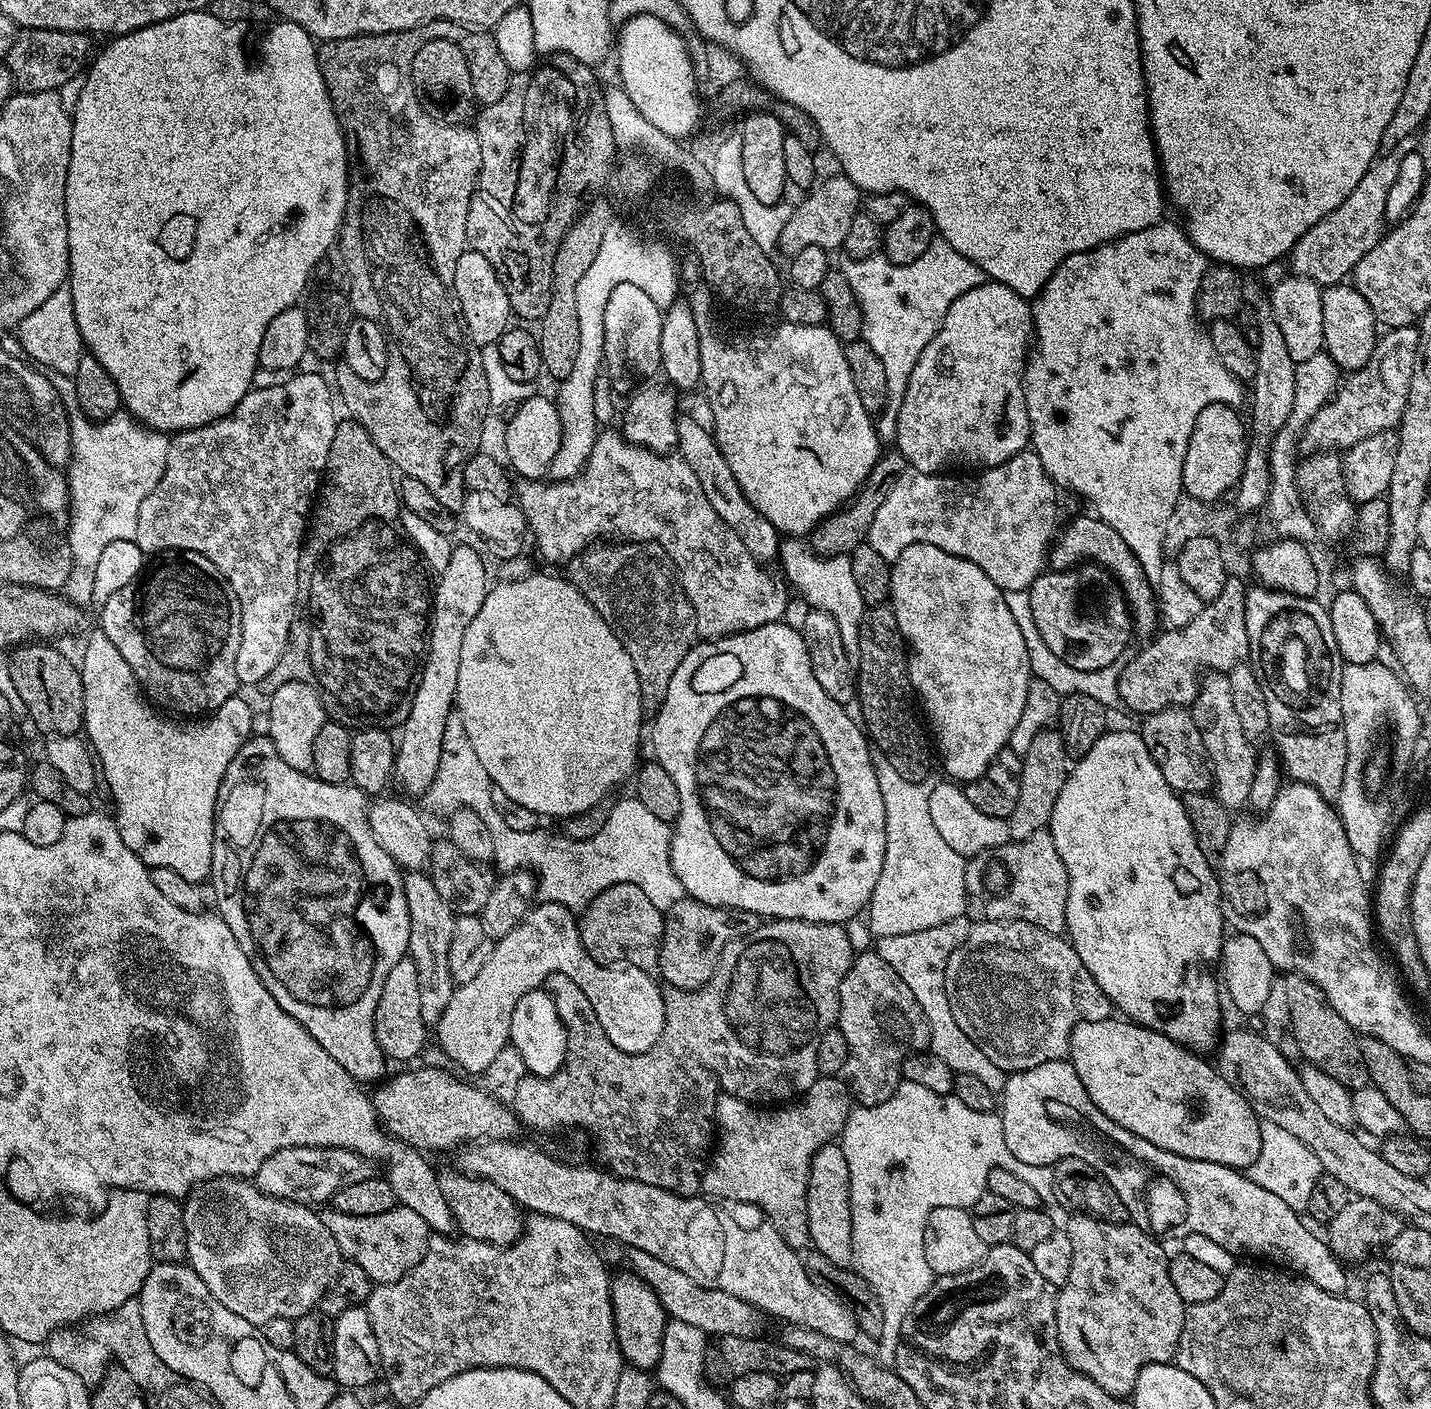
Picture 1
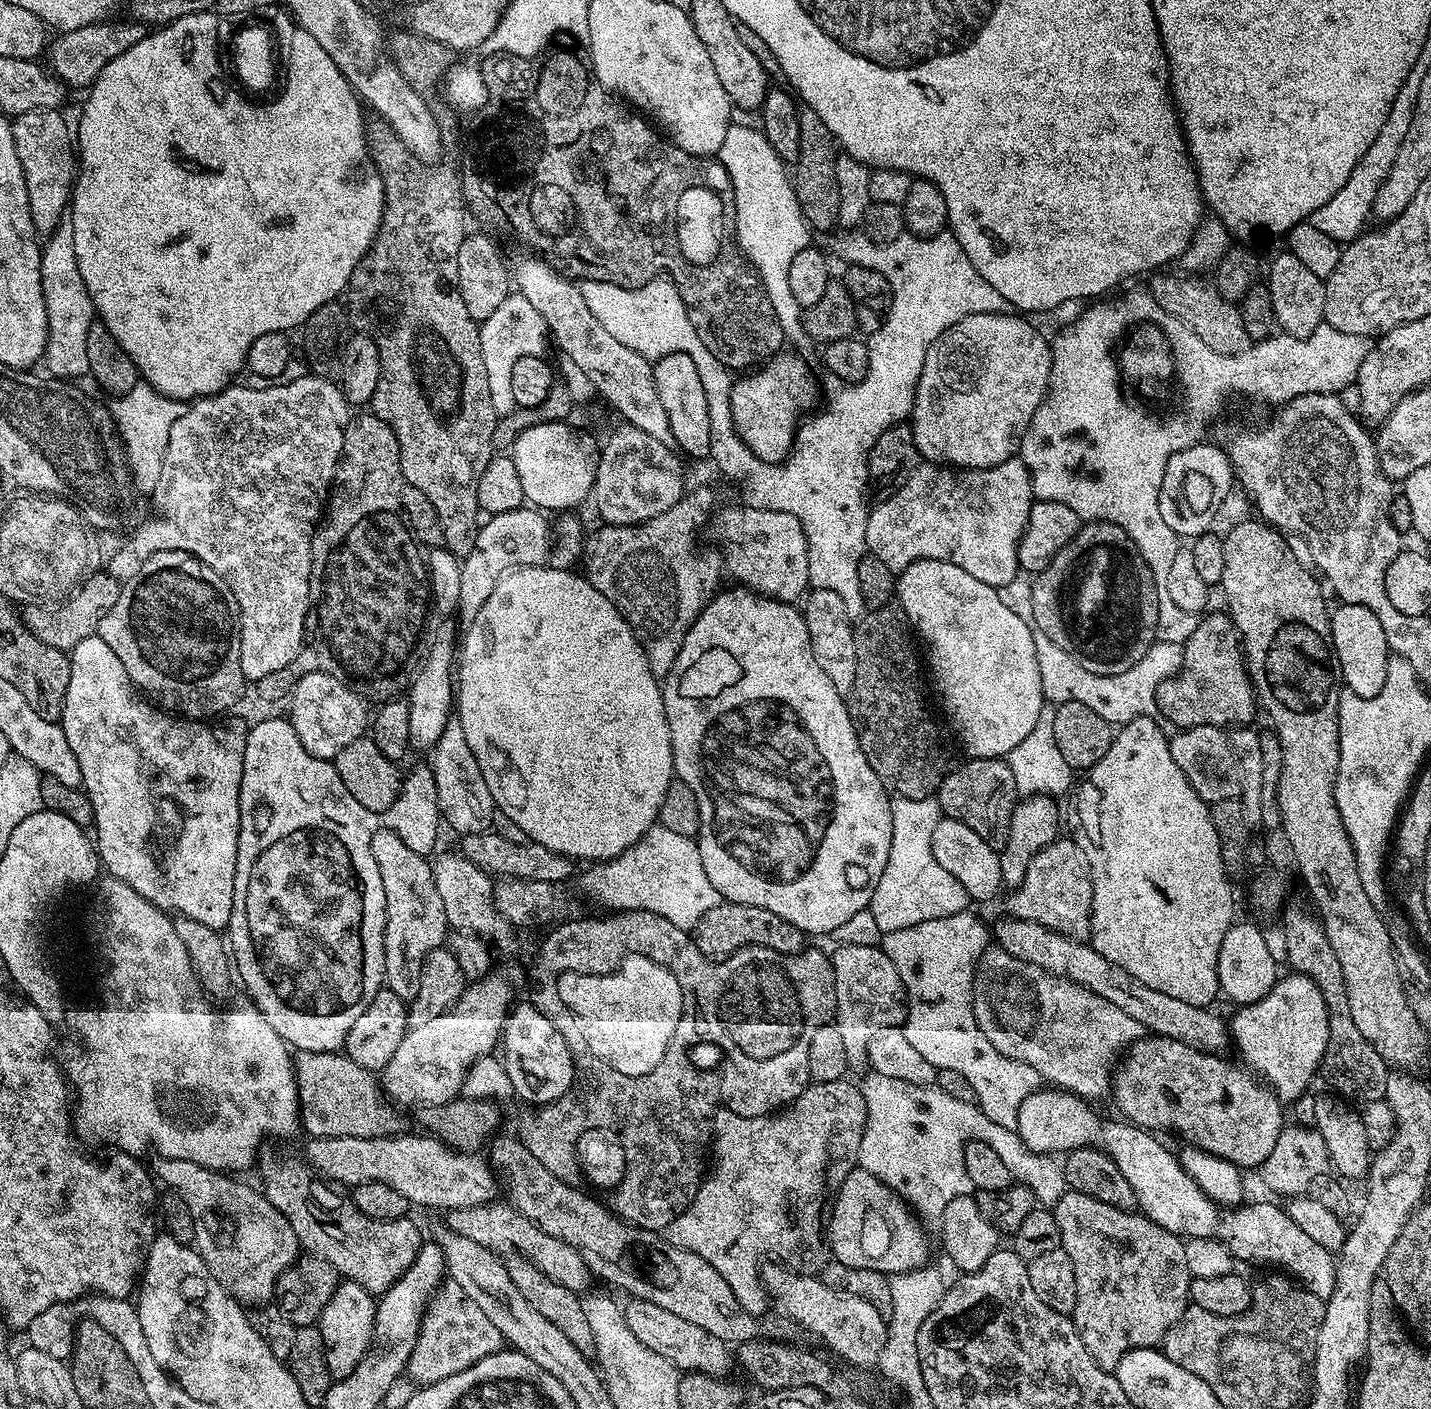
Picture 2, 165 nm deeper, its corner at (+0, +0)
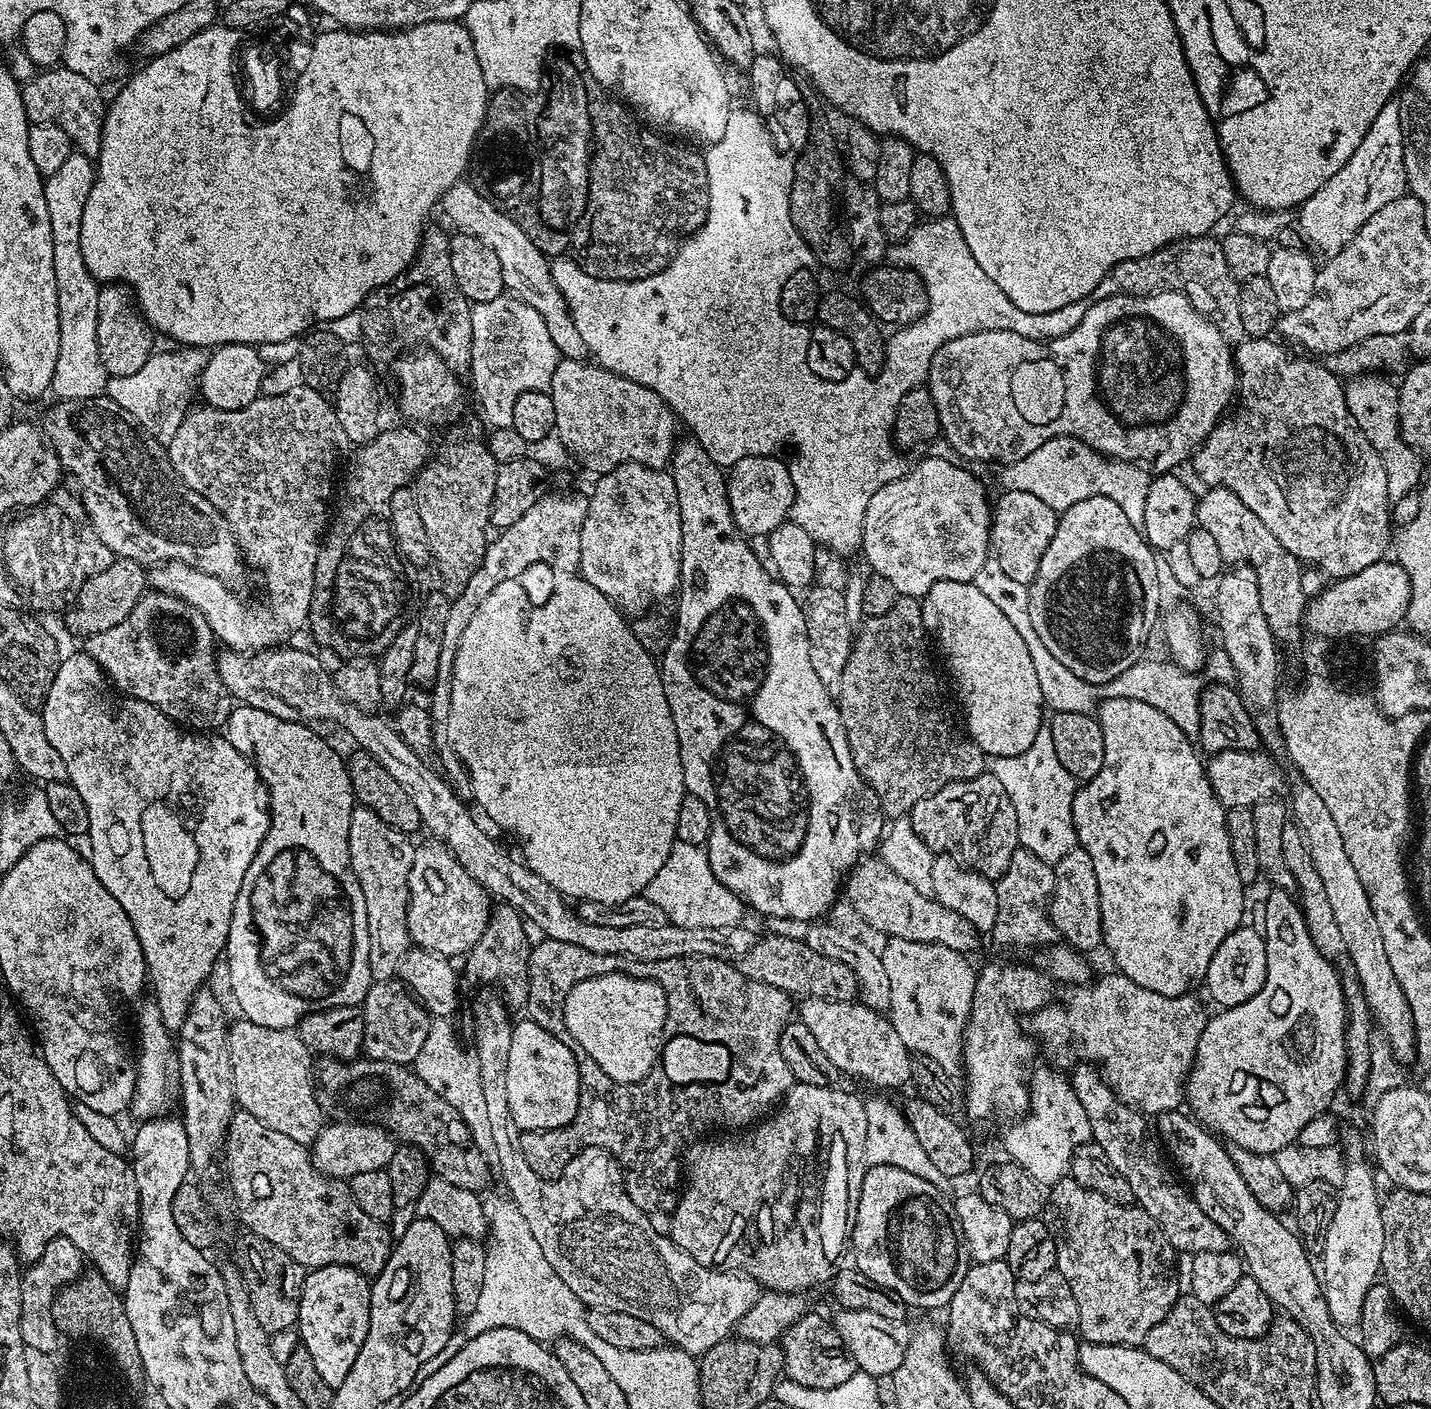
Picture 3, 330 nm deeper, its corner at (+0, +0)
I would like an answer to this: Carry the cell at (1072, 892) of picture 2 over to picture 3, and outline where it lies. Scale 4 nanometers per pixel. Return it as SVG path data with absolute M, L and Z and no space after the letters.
M1076 847L1054 865L1056 885L1052 898L1048 902L1048 917L1052 919L1057 933L1063 943L1073 947L1078 952L1092 954L1104 942L1102 930L1102 910L1098 898L1098 878L1094 874L1094 862L1090 862L1090 854L1082 847Z

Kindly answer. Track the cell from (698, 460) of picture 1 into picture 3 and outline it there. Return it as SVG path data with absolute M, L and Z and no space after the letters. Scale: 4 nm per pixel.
M457 182L450 185L442 201L443 208L449 222L454 226L453 229L486 242L486 246L494 250L494 255L502 265L505 289L512 296L538 310L538 314L542 316L547 329L550 330L551 341L554 342L561 357L565 360L583 361L586 349L582 336L578 334L578 326L574 326L572 321L572 311L568 309L563 294L549 276L544 261L537 256L536 249L528 243L524 235L521 235L519 228L513 227L513 220L502 209L487 200L471 182Z

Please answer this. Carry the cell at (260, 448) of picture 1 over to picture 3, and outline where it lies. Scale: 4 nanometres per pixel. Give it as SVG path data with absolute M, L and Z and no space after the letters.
M296 388L290 390L286 394L278 394L277 397L266 397L259 395L256 400L250 402L248 406L244 406L238 410L222 410L211 408L209 406L201 406L202 408L193 407L187 413L182 422L182 426L178 426L178 434L174 434L174 438L167 444L168 457L172 463L172 469L179 476L180 481L186 486L190 486L190 490L194 490L198 494L202 494L202 498L206 498L206 502L210 502L210 506L214 506L222 514L222 518L226 520L228 525L232 527L233 534L236 535L236 543L240 545L240 551L246 557L249 565L257 564L260 572L264 575L264 592L268 597L261 604L247 604L244 600L239 600L234 593L231 592L229 585L223 580L214 580L211 576L205 576L202 572L193 571L192 576L188 580L188 593L186 599L188 603L193 604L200 613L206 618L206 622L210 626L213 637L217 641L224 643L227 649L234 652L262 652L266 648L281 647L296 631L307 625L308 620L305 617L305 608L308 605L310 592L314 589L314 570L316 569L316 559L320 553L321 536L324 535L325 527L330 520L330 498L331 489L328 482L328 472L331 472L332 453L336 444L341 440L342 426L338 422L338 414L336 413L333 401L329 399L325 393L315 392L312 388Z

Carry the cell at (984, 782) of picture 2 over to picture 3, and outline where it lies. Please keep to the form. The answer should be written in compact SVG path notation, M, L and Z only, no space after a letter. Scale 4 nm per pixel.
M991 774L942 786L942 790L930 794L930 798L922 798L922 802L913 806L910 819L914 826L914 834L922 838L922 842L929 850L936 854L947 854L965 868L982 874L993 882L999 880L1006 866L1010 866L1010 858L1014 858L1017 848L1020 847L1018 818L1014 814L1014 806L1002 782L998 782L998 778Z

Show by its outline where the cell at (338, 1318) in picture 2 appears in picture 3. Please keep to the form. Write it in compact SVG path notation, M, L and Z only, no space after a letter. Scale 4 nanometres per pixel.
M331 1264L311 1269L305 1275L295 1329L301 1345L310 1353L322 1382L332 1389L342 1386L346 1374L350 1374L358 1359L362 1342L366 1342L366 1330L370 1330L371 1297L369 1277L353 1268Z

